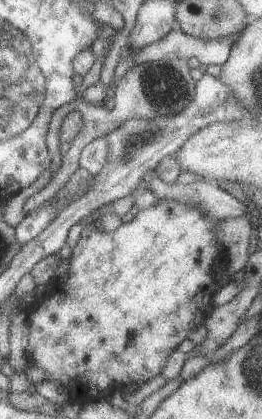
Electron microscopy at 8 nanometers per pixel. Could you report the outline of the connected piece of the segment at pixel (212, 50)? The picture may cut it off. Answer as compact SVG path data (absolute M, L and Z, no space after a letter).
M174 28L169 34L159 38L157 42L151 42L139 50L133 51L127 47L126 56L135 64L196 58L201 64L219 66L227 60L231 44L236 38L236 34L231 34L223 38L198 39L181 32L179 28Z

